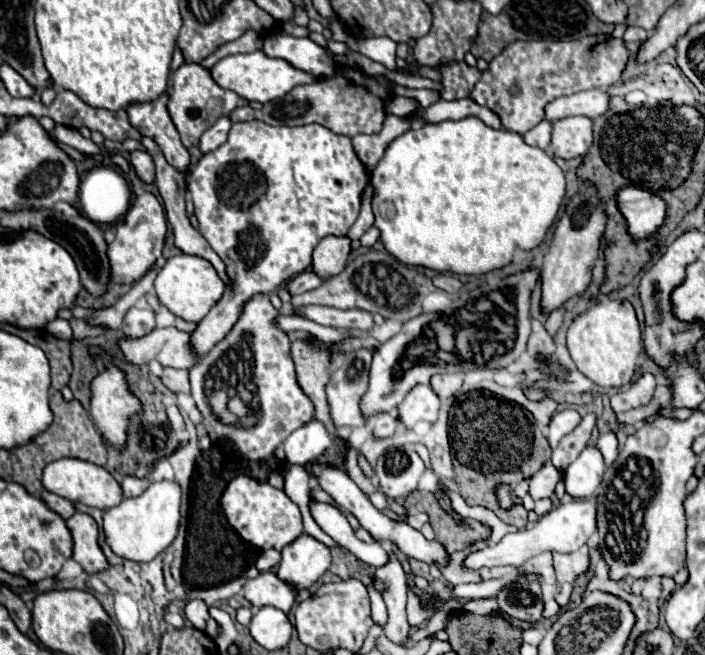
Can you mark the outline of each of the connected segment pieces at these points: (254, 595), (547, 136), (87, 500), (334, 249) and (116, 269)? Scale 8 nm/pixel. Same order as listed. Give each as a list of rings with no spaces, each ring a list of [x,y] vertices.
[[[273,570],[261,572],[257,578],[245,584],[245,598],[253,608],[275,606],[283,612],[289,612],[297,596],[299,590],[291,588],[291,584],[287,584],[285,580],[279,580],[279,576],[275,576]]]
[[[543,120],[543,122],[539,122],[535,128],[531,128],[529,132],[525,132],[523,138],[525,138],[525,142],[531,144],[531,146],[539,146],[539,148],[547,150],[549,140],[551,140],[551,124],[549,124],[547,120]]]
[[[61,458],[55,460],[51,464],[45,466],[43,470],[43,488],[63,496],[71,502],[81,502],[85,506],[93,506],[93,508],[111,508],[115,504],[119,504],[125,496],[123,496],[123,488],[121,484],[113,478],[111,472],[107,472],[103,466],[99,464],[87,464],[87,460],[71,460],[71,458]]]
[[[327,236],[313,250],[311,268],[317,276],[323,276],[323,280],[331,278],[331,276],[337,276],[339,272],[343,272],[349,254],[351,254],[349,238],[345,238],[345,236],[343,238]]]
[[[151,192],[137,196],[129,212],[117,222],[115,240],[107,248],[107,258],[111,262],[111,282],[115,284],[137,282],[159,258],[163,250],[165,234],[167,234],[167,218],[165,218],[165,210],[159,204],[159,200]]]

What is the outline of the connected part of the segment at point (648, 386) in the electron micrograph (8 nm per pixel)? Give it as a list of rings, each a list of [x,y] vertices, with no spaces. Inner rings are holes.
[[[643,374],[643,376],[639,376],[639,380],[629,390],[611,396],[611,408],[615,410],[615,414],[619,414],[625,410],[647,406],[651,402],[653,392],[655,392],[653,374]]]

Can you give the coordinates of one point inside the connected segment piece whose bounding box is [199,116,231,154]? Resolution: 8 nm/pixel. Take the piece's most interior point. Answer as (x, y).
(213, 138)

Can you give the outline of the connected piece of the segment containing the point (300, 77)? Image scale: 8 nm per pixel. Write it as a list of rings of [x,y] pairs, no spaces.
[[[255,50],[251,54],[233,54],[233,56],[221,58],[211,68],[211,76],[221,88],[233,90],[241,98],[245,98],[249,102],[261,102],[261,104],[285,96],[297,84],[313,84],[315,82],[315,78],[311,74],[293,68],[289,62],[285,62],[281,58],[269,58],[261,50]]]

